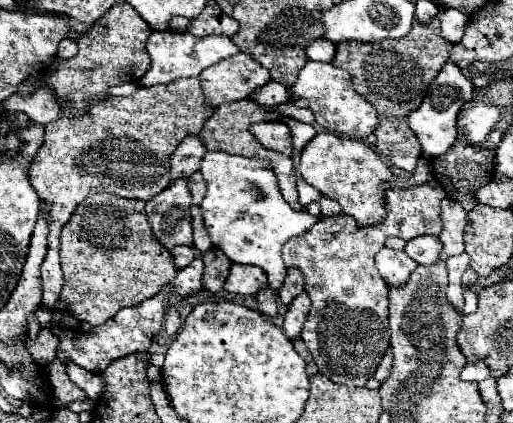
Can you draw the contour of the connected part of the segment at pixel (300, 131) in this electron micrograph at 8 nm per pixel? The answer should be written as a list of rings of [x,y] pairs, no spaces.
[[[288,118],[284,122],[292,132],[292,162],[300,162],[300,154],[302,154],[304,146],[316,136],[316,130],[314,130],[314,126],[302,124],[302,122],[292,120],[292,118]]]

